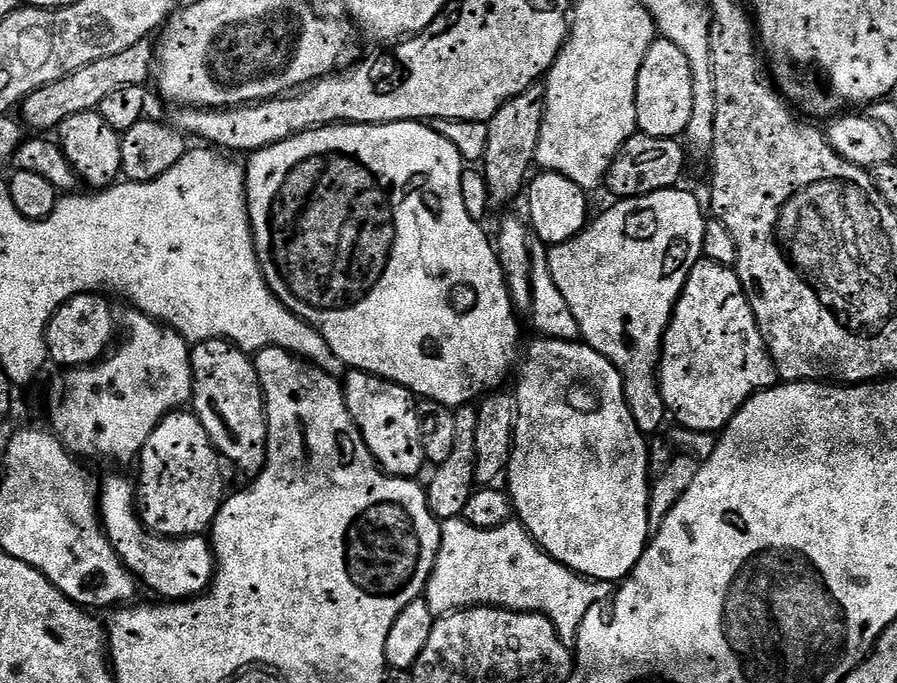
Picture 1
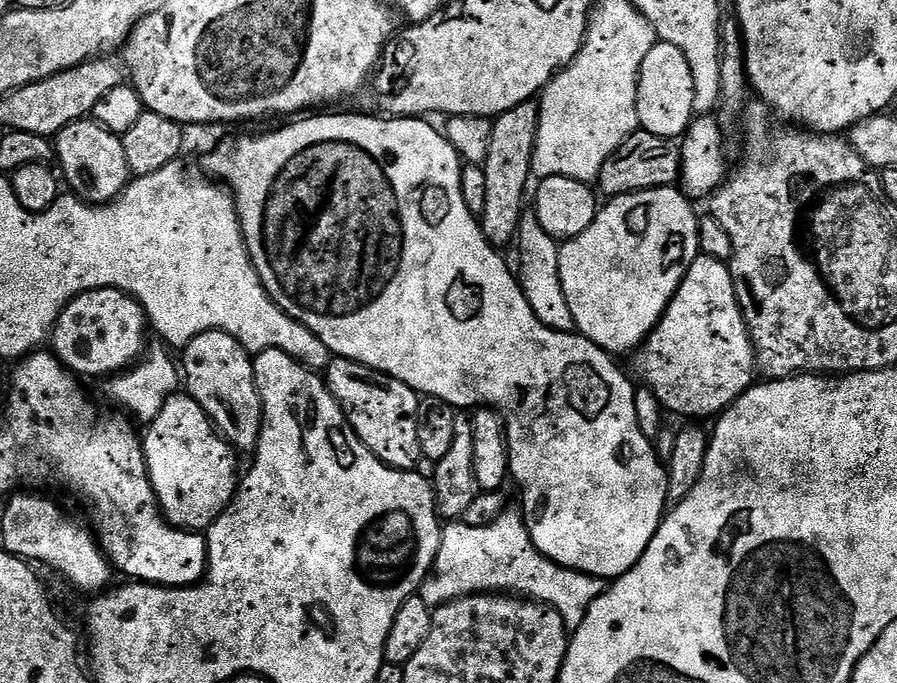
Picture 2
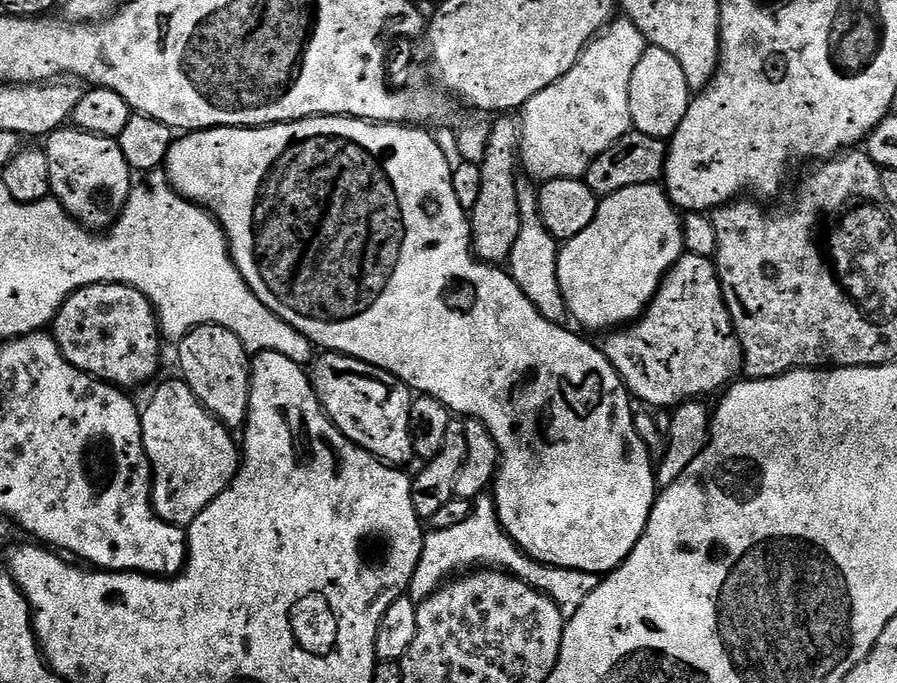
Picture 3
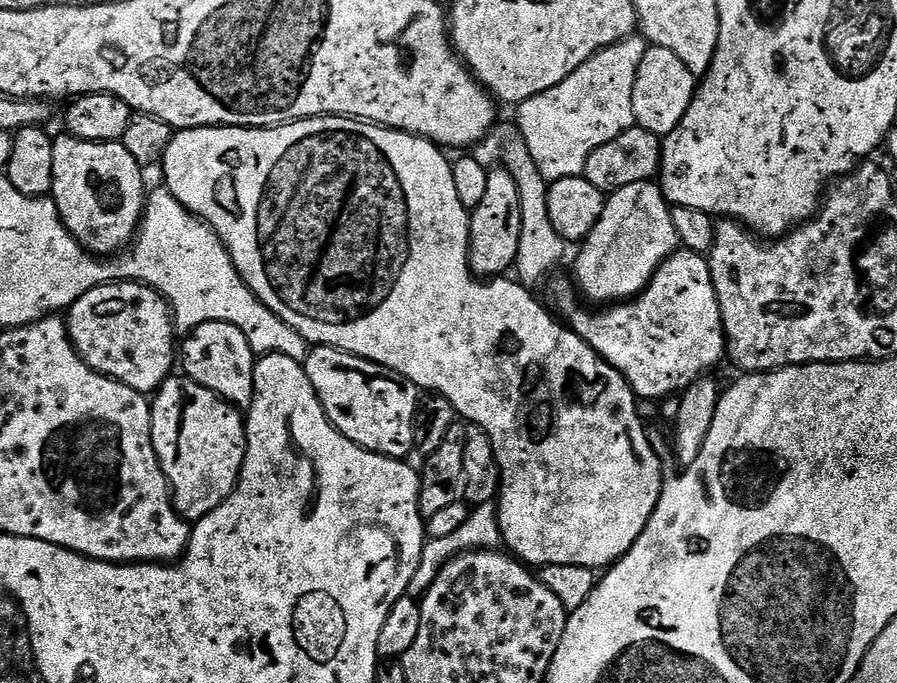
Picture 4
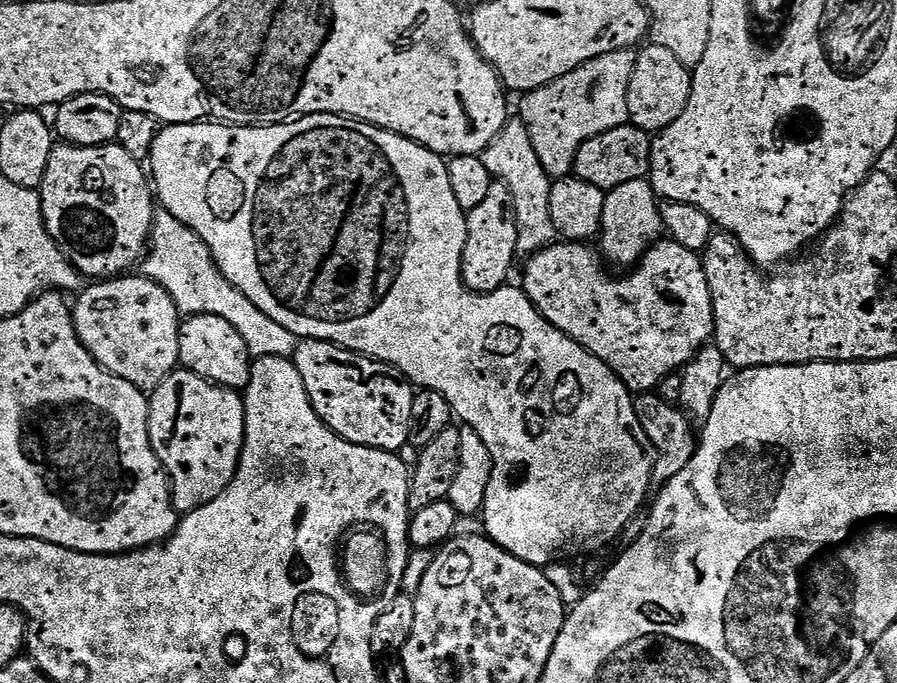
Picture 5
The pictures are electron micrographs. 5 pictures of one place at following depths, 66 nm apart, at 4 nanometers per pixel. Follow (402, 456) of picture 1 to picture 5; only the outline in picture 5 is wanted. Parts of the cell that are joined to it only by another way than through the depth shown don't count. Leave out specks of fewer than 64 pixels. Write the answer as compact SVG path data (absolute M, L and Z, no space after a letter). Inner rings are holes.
M301 339L296 345L294 363L298 374L302 374L302 382L306 386L306 394L310 394L310 402L314 410L324 420L324 425L334 430L344 440L361 444L367 448L377 448L397 453L406 445L410 432L411 406L414 385L407 376L394 366L383 364L371 356L362 356L342 348L339 344L331 344L329 340Z

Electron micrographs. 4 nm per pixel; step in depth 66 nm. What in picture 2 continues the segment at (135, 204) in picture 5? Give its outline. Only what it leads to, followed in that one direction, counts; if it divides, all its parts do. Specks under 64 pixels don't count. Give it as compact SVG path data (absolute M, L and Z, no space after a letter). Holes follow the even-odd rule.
M91 118L75 120L55 136L54 160L60 163L58 172L63 183L72 187L71 195L93 206L112 203L130 183L123 139Z

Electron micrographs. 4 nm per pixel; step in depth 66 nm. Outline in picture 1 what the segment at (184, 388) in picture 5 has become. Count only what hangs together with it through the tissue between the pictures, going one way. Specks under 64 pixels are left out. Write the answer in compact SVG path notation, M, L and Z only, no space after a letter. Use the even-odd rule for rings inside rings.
M188 410L169 412L164 421L148 435L147 442L138 453L139 460L138 496L142 501L144 527L165 538L183 538L207 533L220 512L220 505L226 499L226 491L224 492L224 476L220 473L221 457L210 443L199 418Z

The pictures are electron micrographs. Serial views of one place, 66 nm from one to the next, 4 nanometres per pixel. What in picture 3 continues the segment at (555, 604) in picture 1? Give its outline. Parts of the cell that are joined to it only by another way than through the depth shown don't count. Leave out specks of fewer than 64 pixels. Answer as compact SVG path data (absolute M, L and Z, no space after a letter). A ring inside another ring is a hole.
M484 498L479 504L477 510L475 507L467 519L458 526L437 528L427 533L426 547L412 579L410 596L413 601L423 602L439 591L449 578L479 568L507 572L520 580L525 580L530 586L544 592L568 614L575 612L599 586L601 577L595 572L583 572L577 568L555 568L527 556L521 548L516 547L515 541L500 524L495 503L491 499Z

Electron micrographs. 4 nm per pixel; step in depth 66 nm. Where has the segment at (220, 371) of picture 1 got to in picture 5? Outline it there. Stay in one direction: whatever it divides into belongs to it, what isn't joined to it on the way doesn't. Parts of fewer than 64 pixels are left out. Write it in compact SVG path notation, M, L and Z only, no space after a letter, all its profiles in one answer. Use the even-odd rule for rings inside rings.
M214 314L187 317L180 325L180 364L187 371L206 378L221 388L243 390L248 387L252 373L253 357L248 353L246 342L238 330L226 318Z

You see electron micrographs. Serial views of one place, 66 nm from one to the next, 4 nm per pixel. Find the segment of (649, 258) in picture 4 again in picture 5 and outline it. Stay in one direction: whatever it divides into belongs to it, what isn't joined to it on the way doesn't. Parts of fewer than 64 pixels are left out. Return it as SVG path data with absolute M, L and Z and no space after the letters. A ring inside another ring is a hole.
M647 179L622 182L622 186L611 189L604 198L598 237L598 248L603 259L609 265L629 264L628 266L635 265L642 259L644 253L661 239L661 207L661 201Z

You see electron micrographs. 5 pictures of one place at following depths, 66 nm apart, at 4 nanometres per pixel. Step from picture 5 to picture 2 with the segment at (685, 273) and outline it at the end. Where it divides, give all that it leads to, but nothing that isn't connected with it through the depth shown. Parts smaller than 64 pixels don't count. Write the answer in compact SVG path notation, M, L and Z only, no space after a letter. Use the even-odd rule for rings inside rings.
M703 254L697 256L690 270L684 275L684 281L678 286L674 298L668 303L664 317L640 345L634 359L640 367L643 383L656 395L661 408L669 413L677 412L680 416L719 417L746 389L752 387L758 376L756 347L752 345L736 297L731 267L725 261Z

